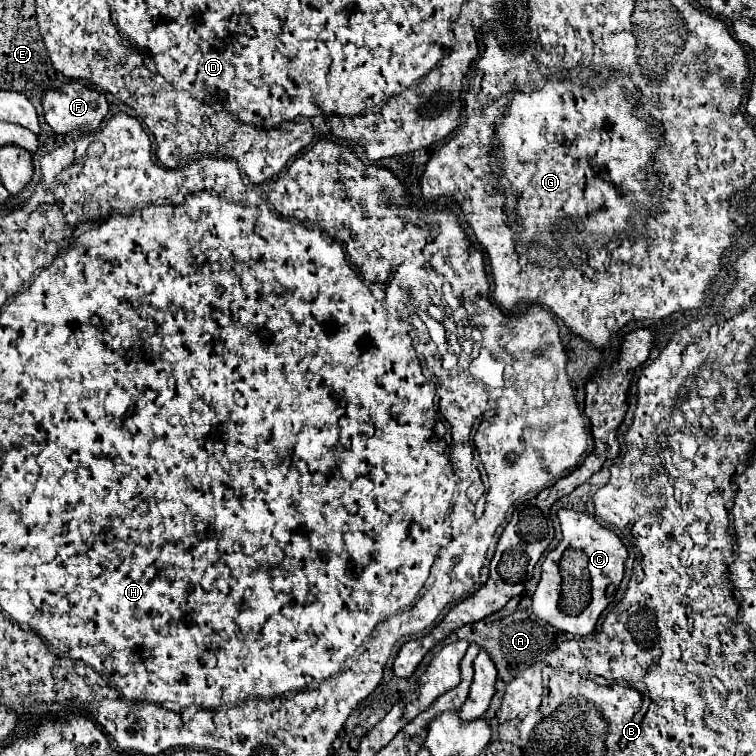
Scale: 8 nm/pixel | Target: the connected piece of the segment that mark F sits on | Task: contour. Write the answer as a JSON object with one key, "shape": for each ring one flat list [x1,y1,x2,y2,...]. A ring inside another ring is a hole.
{"shape":[[69,82,69,84,63,84,61,88,57,90,49,90,43,94,41,98,41,104,43,104,43,118,45,122,51,126,53,132,57,134,67,134,71,130,95,130,99,128,101,120,105,118,109,106,107,106,107,100,105,100,105,94,87,86,85,82]]}

